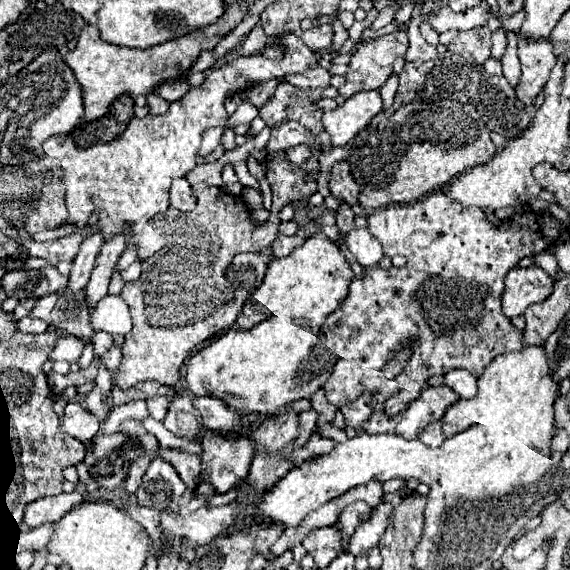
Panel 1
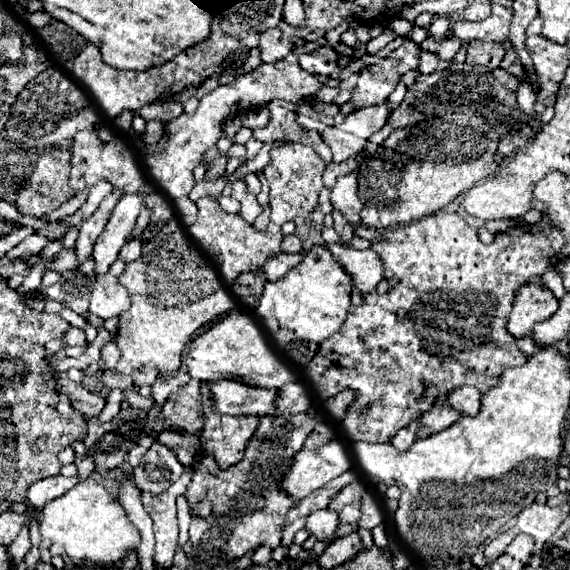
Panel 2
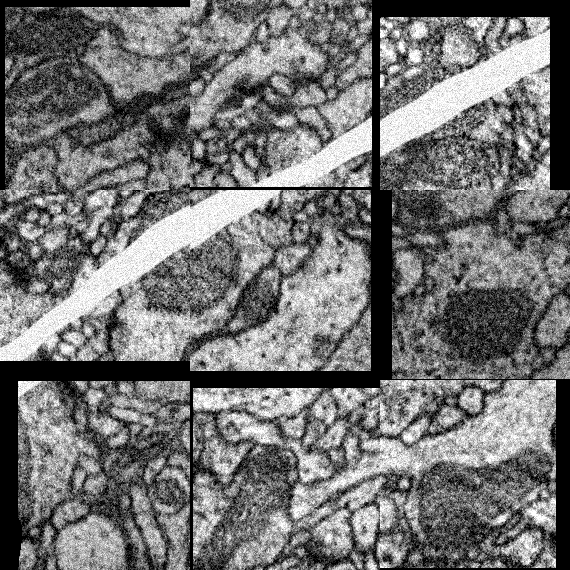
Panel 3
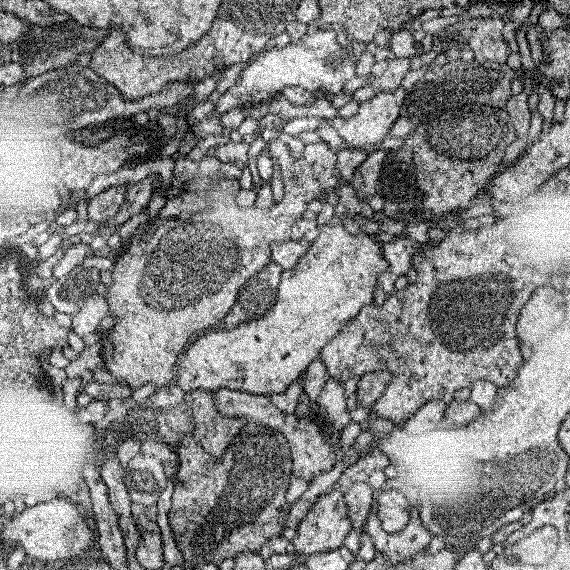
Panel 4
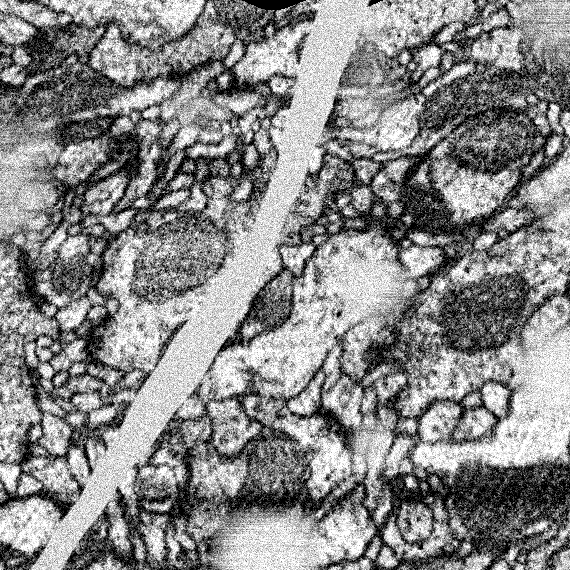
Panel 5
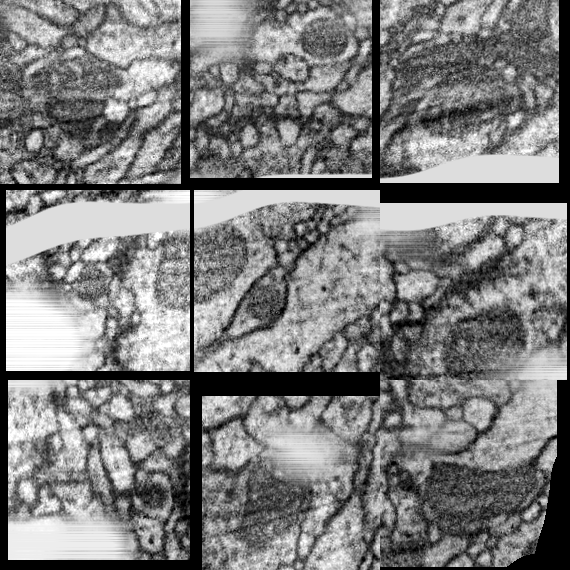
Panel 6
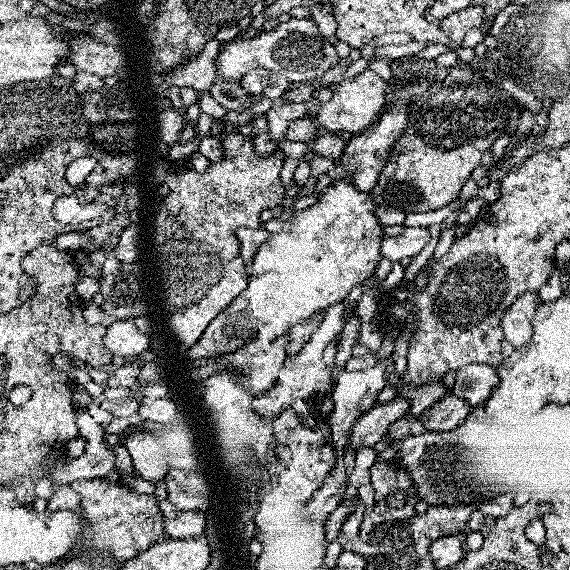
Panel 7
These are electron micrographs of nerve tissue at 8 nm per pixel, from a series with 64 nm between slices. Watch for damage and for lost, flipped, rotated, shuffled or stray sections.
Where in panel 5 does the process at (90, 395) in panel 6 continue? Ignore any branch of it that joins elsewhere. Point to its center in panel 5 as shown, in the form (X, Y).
(84, 383)

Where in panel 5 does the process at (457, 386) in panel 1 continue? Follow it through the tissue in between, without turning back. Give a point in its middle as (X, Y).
(495, 397)

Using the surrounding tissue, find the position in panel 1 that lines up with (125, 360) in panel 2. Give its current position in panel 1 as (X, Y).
(126, 378)

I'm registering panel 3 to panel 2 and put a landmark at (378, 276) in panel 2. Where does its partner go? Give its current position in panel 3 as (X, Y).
(413, 275)

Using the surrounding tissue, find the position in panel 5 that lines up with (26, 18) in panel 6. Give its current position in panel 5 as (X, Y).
(33, 34)

